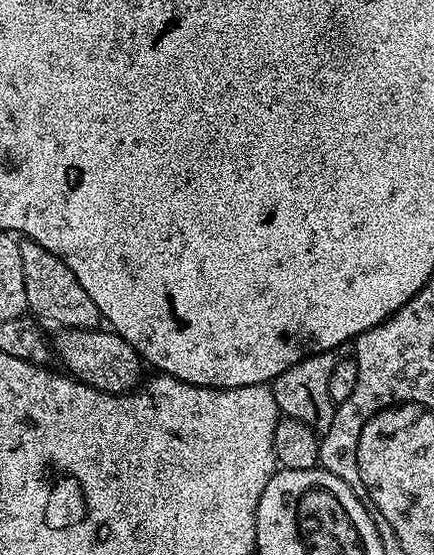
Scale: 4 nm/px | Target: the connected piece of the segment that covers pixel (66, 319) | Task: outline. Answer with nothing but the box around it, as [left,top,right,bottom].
[21,242,103,330]

